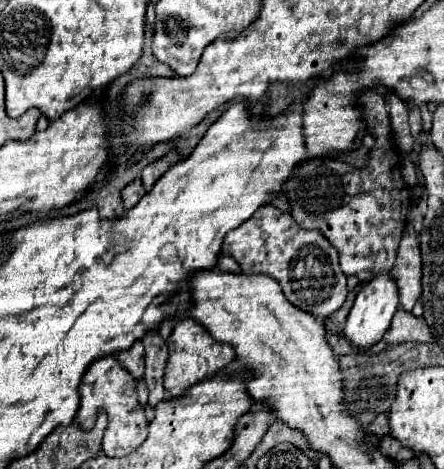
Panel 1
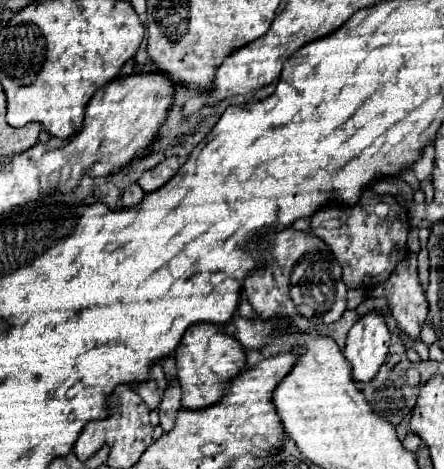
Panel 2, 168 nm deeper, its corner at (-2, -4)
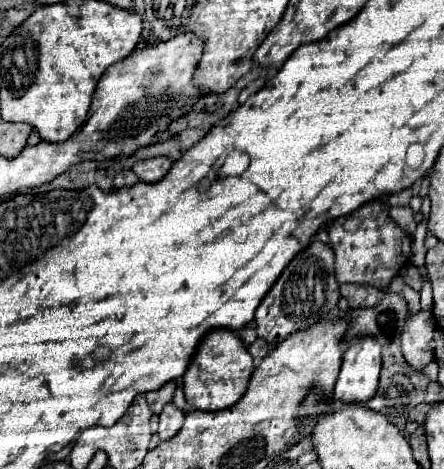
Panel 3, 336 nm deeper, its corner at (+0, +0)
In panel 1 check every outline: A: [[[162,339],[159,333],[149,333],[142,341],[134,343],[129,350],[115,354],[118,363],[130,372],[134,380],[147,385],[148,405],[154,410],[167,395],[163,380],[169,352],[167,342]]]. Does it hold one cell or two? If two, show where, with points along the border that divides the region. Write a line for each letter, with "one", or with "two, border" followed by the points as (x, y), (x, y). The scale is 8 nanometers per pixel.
A: two, border (141, 341), (144, 348), (143, 381)

